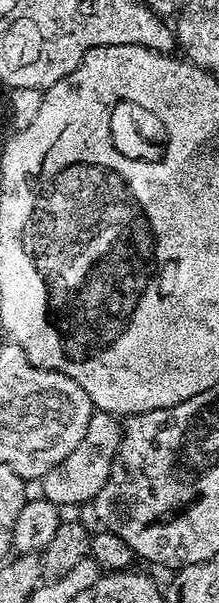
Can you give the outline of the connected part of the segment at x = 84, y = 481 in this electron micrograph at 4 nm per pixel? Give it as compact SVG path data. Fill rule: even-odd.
M94 411L91 422L87 426L87 434L83 434L79 446L75 446L75 450L71 450L71 454L67 454L63 462L51 466L51 470L47 470L47 474L40 477L40 495L58 506L64 504L78 506L96 500L99 490L103 490L111 474L111 466L121 445L122 435L122 421L114 413Z

